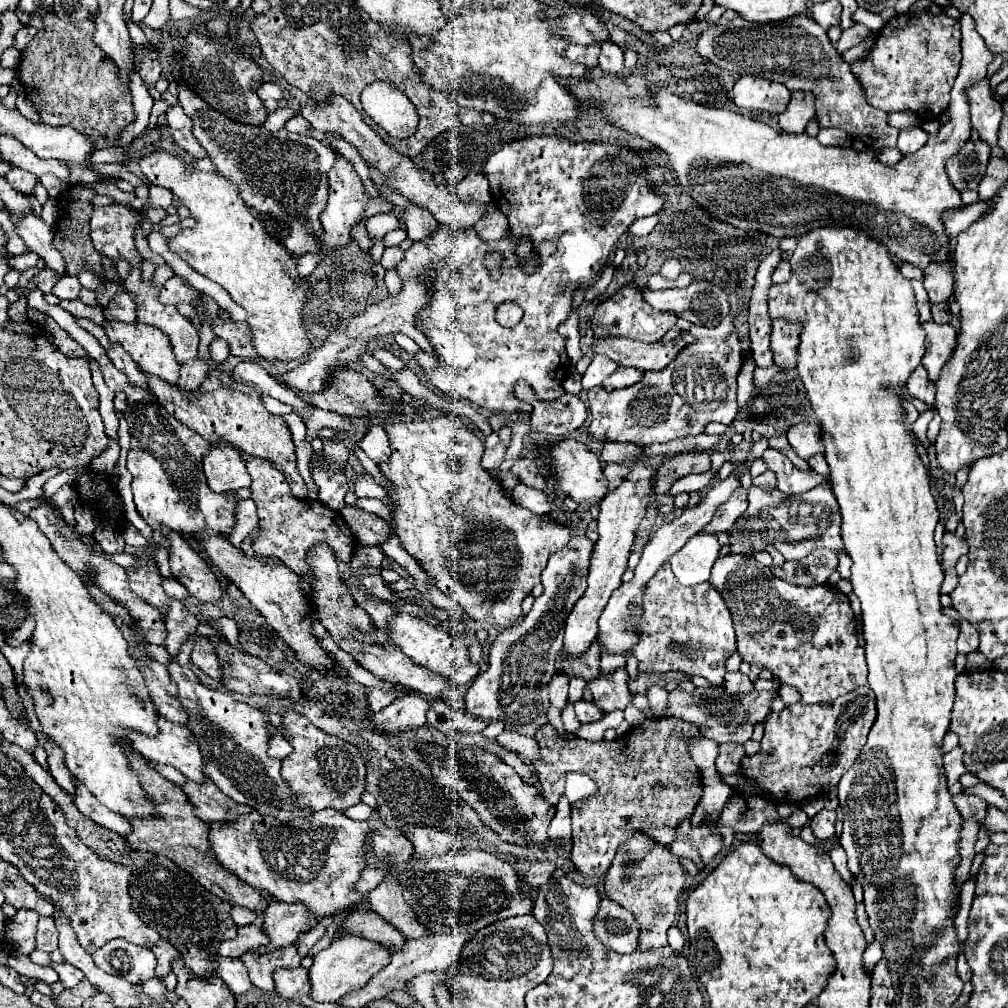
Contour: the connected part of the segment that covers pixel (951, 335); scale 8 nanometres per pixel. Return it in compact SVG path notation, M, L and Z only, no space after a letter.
M933 319L925 321L923 327L927 333L931 333L931 345L925 345L927 351L925 351L925 357L921 363L927 367L929 379L937 381L941 367L949 361L951 351L955 347L955 333L957 331L955 331L955 327L947 325L947 323L939 325Z

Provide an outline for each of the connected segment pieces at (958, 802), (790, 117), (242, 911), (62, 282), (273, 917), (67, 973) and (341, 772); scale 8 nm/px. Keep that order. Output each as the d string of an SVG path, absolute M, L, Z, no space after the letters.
M959 793L953 797L955 807L959 809L961 817L973 817L977 823L983 823L985 815L987 815L987 801L981 799L979 795L967 795L967 793Z
M793 91L787 109L779 115L779 125L787 133L803 133L807 121L815 115L815 97L811 91Z
M233 907L231 917L233 917L235 925L249 925L249 923L253 923L257 919L257 915L253 911L245 909L245 907Z
M71 275L59 279L57 285L53 287L53 295L57 295L59 299L79 299L79 293L81 293L81 283L77 277Z
M275 901L265 909L263 915L263 929L269 937L269 945L263 945L261 949L255 949L255 953L271 953L281 947L291 945L297 941L297 937L311 927L317 925L317 919L307 915L305 905L301 903L281 903Z
M53 963L53 969L59 973L59 979L65 987L75 987L83 979L83 973L69 963Z
M287 711L283 717L283 733L287 735L293 753L283 759L281 777L289 785L299 809L321 811L333 807L337 811L345 811L361 801L361 793L365 793L365 761L361 751L339 737L325 735L321 729L311 725L305 715L297 711Z

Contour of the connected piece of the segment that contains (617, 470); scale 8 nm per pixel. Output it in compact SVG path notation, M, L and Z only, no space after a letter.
M611 463L611 465L607 465L607 467L603 469L603 473L605 473L607 481L609 481L607 493L609 493L611 489L617 489L617 485L621 483L621 479L625 479L625 473L627 473L627 471L629 471L629 469L627 469L625 465L615 465L615 463Z

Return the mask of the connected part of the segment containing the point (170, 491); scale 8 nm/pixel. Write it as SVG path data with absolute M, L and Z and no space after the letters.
M49 303L45 305L43 313L51 315L71 335L71 339L75 339L87 351L87 355L99 363L103 379L109 385L109 389L113 389L115 393L123 391L127 395L127 409L123 413L131 433L127 469L133 475L131 489L135 495L137 511L151 525L155 543L169 547L167 539L161 533L163 525L173 531L183 531L189 537L201 531L217 531L223 537L229 537L233 527L235 501L227 499L223 493L213 493L207 487L201 457L209 451L209 441L205 441L199 433L193 433L193 429L181 425L181 421L177 421L171 413L165 413L165 409L161 409L161 403L157 401L157 397L153 397L153 393L133 385L127 379L127 375L111 363L99 341L89 331L85 331L75 323L71 313L67 313L59 305Z

